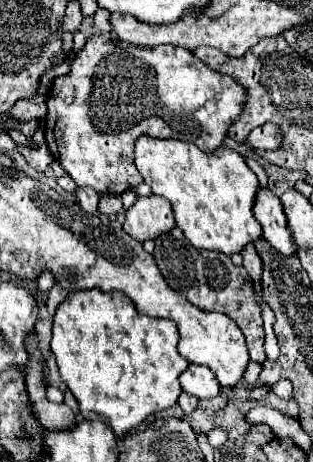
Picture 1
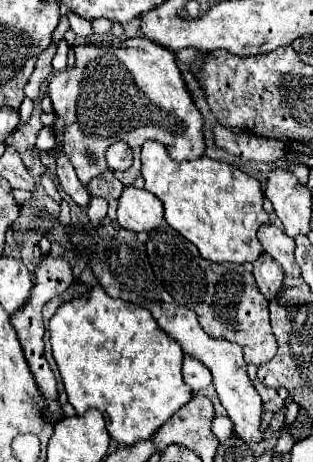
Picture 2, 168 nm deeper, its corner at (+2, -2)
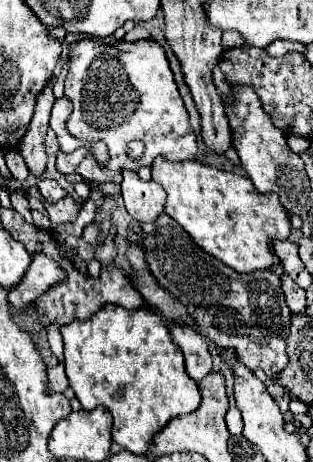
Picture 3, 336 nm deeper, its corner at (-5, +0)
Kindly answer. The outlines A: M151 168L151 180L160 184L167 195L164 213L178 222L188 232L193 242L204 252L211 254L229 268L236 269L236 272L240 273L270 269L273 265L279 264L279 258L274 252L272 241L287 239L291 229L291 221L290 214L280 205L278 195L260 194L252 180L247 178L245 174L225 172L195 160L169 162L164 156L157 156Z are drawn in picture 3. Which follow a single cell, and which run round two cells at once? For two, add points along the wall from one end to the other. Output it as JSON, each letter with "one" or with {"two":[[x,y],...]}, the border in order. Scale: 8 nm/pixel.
{"A":"one"}

